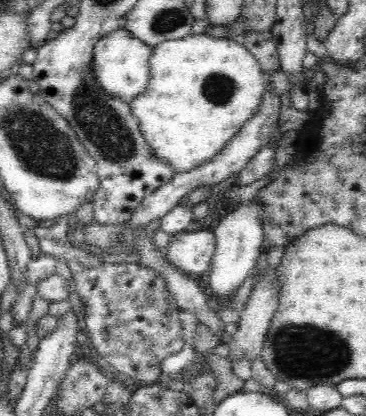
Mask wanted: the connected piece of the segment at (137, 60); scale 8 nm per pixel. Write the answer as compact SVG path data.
M119 27L107 32L94 48L92 69L96 83L99 83L109 95L117 96L130 104L135 96L145 91L149 81L151 55L152 50L149 45L137 39L127 28Z

